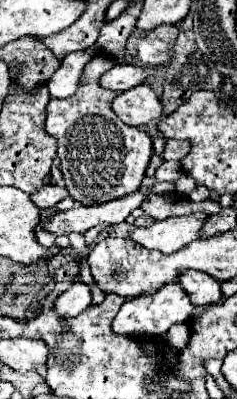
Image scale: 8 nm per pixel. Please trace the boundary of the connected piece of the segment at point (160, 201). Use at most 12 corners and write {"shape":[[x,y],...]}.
{"shape":[[181,193],[147,195],[141,209],[153,219],[203,211],[217,215],[219,203],[193,203]]}

